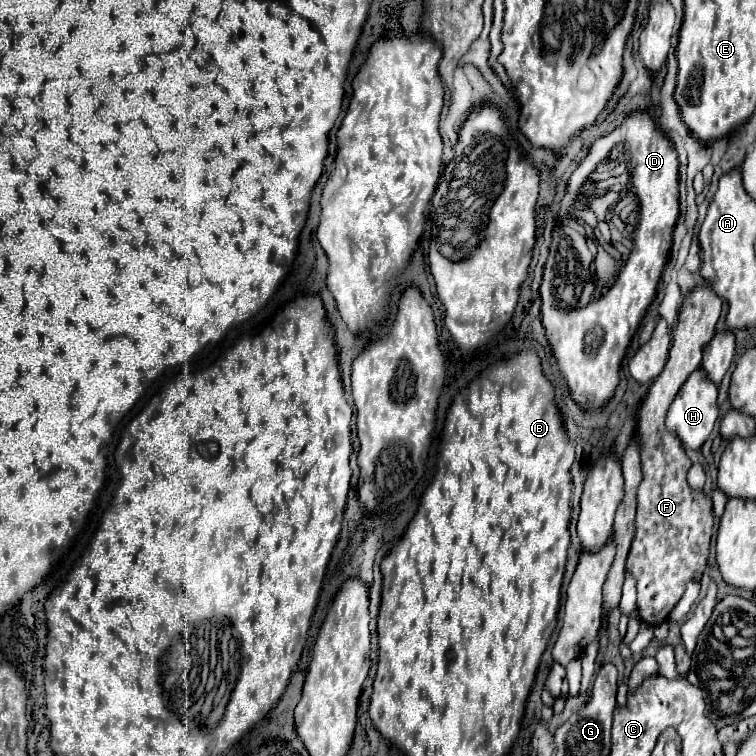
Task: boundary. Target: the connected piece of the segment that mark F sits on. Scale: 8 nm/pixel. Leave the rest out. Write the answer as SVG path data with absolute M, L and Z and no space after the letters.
M695 288L683 302L679 324L673 328L673 346L667 368L651 384L639 416L637 438L641 446L643 482L639 486L637 532L627 556L627 570L637 580L639 618L649 626L659 626L669 618L673 606L681 600L687 582L699 582L705 570L709 540L713 528L711 500L703 492L689 488L685 474L691 466L681 442L665 428L665 418L673 398L691 372L701 366L701 352L715 336L715 324L721 316L721 298L713 288Z

